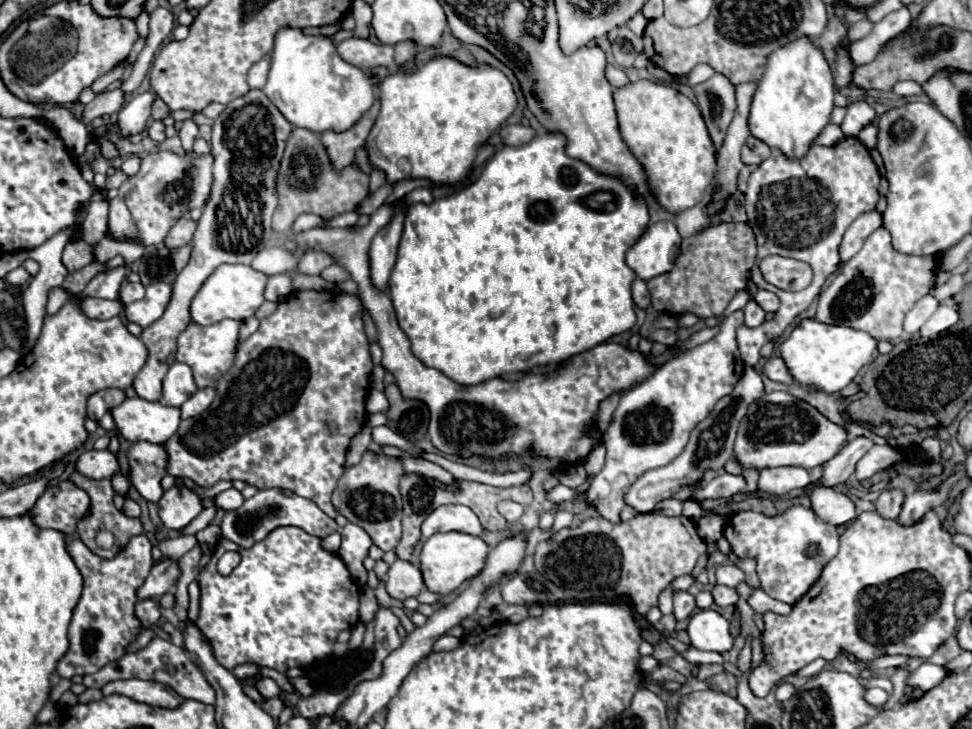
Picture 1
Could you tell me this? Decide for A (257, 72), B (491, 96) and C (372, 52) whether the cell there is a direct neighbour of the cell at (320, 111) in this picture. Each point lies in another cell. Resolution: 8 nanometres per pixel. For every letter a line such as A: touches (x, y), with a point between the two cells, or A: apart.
A: touches (268, 71)
B: touches (376, 90)
C: touches (350, 63)

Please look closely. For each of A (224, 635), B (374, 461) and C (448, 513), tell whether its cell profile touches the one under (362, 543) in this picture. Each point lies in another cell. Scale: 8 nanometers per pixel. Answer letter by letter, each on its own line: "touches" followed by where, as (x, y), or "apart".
A: touches (349, 571)
B: touches (363, 529)
C: apart

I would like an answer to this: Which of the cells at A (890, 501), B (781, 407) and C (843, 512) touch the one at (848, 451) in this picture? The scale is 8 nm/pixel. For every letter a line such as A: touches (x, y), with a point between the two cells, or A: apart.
A: apart
B: touches (836, 454)
C: touches (824, 486)

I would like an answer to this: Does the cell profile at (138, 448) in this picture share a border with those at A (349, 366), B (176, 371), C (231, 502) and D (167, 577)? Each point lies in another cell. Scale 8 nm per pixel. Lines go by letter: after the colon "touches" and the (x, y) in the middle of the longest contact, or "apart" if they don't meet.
A: touches (167, 458)
B: apart
C: apart
D: apart

